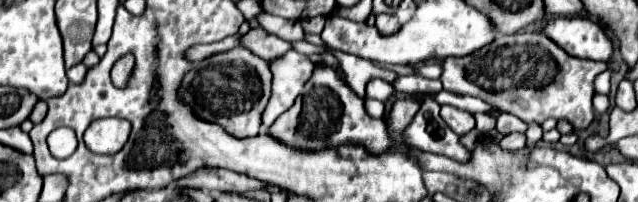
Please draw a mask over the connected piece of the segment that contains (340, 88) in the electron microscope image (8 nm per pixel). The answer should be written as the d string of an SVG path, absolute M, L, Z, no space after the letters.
M323 64L313 70L313 76L303 88L303 94L299 100L295 100L295 106L291 106L275 120L275 124L269 128L269 134L275 134L275 138L281 142L303 146L307 150L339 146L339 142L363 142L371 152L381 152L391 146L385 122L371 118L365 110L365 100L349 88L349 84L339 76L337 68Z

